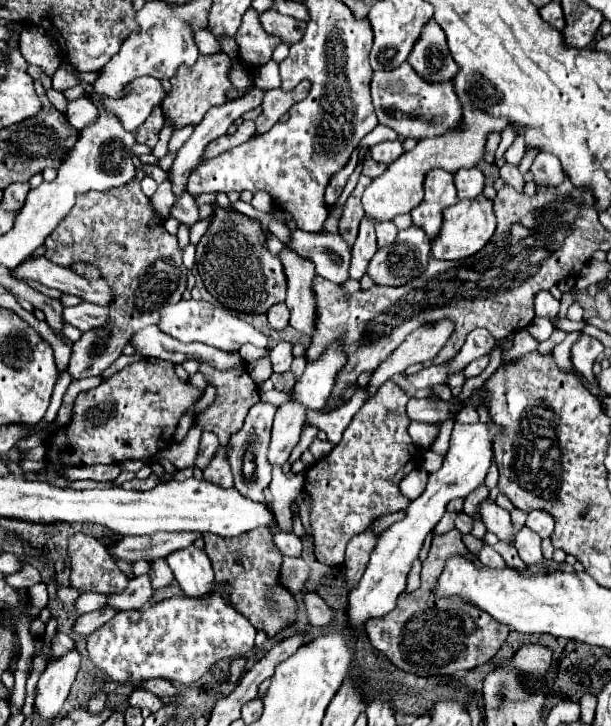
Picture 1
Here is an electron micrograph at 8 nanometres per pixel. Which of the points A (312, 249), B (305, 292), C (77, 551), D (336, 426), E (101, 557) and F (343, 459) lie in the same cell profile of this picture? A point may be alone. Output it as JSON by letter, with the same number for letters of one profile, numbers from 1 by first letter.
{"A":1,"B":2,"C":3,"D":4,"E":3,"F":5}

